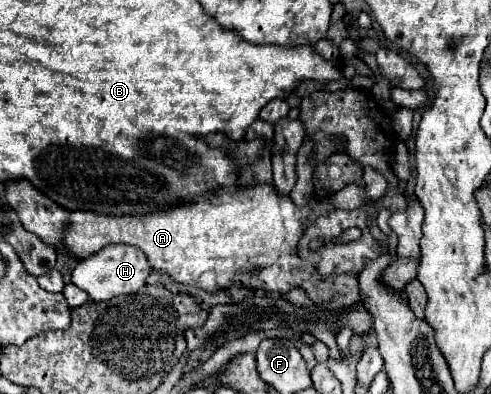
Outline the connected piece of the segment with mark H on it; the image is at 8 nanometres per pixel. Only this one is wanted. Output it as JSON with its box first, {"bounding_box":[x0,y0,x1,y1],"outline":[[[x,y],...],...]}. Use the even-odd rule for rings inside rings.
{"bounding_box":[73,246,151,302],"outline":[[[107,246],[87,258],[83,258],[73,270],[73,284],[85,290],[95,302],[107,302],[115,296],[129,296],[147,284],[151,266],[147,256],[135,246]]]}

